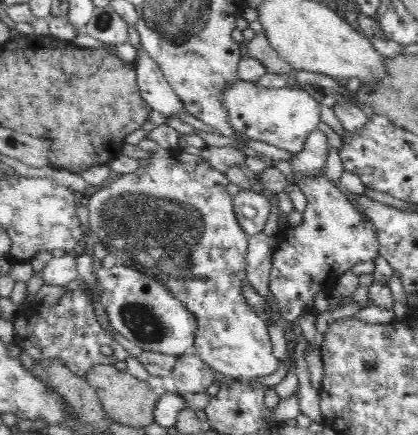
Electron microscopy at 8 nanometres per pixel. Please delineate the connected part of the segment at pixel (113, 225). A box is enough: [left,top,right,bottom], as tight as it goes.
[84,146,278,380]

